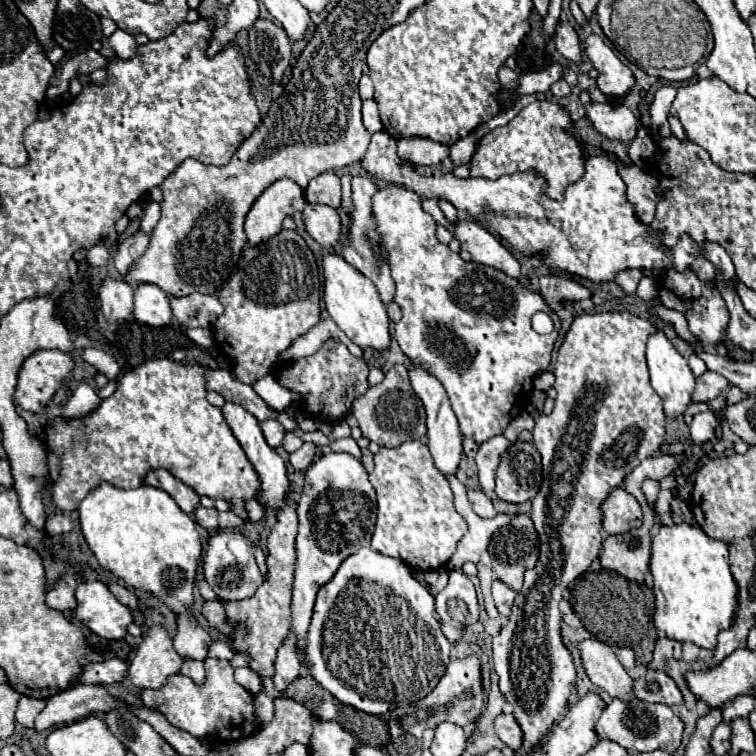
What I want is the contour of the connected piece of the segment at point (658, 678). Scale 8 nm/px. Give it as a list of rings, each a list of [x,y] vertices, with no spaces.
[[[646,670],[644,676],[640,676],[634,682],[634,694],[638,700],[644,702],[658,702],[658,704],[666,704],[666,706],[674,706],[674,704],[682,704],[682,692],[676,686],[676,682],[664,674],[662,670]]]

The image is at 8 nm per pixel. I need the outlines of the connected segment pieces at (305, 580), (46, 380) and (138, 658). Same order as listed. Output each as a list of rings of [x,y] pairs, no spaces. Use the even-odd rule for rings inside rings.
[[[336,452],[324,454],[318,460],[314,460],[308,466],[304,476],[304,490],[296,504],[296,514],[298,514],[298,536],[296,536],[298,562],[296,562],[296,578],[292,586],[292,628],[290,630],[296,634],[296,648],[298,648],[298,654],[302,654],[306,648],[306,632],[312,618],[312,608],[314,608],[318,588],[326,584],[330,576],[334,576],[338,566],[350,554],[356,554],[362,546],[370,546],[370,538],[376,524],[376,492],[368,482],[368,474],[362,462],[352,458],[350,454],[336,454]]]
[[[36,350],[30,354],[18,372],[14,400],[30,412],[40,412],[56,394],[62,380],[72,372],[74,358],[62,350]]]
[[[152,626],[136,648],[128,678],[136,688],[162,688],[166,678],[180,672],[182,656],[174,650],[172,638],[162,626]]]

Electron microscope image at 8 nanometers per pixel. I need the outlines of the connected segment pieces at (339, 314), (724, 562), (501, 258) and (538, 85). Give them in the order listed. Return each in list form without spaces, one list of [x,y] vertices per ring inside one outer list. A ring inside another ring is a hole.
[[[330,254],[324,256],[324,304],[332,320],[338,328],[360,348],[372,350],[388,350],[390,346],[390,318],[386,314],[386,306],[382,304],[372,280],[362,276],[354,266],[350,266],[342,256]]]
[[[660,526],[652,538],[650,572],[656,596],[654,626],[672,640],[714,650],[718,632],[734,624],[738,610],[738,584],[730,572],[728,544],[706,536],[698,526]]]
[[[458,218],[452,232],[460,242],[462,250],[470,252],[472,262],[498,268],[518,280],[524,278],[520,272],[520,262],[510,254],[510,250],[504,248],[500,240],[496,240],[486,228],[482,228],[480,224],[474,224],[474,220]]]
[[[550,64],[546,70],[520,74],[518,96],[548,92],[548,88],[550,88],[554,82],[558,82],[558,80],[562,78],[562,74],[564,74],[564,66],[562,66],[562,64]]]

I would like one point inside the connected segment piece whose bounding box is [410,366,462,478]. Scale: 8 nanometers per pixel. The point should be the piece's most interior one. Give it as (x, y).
(444, 439)

